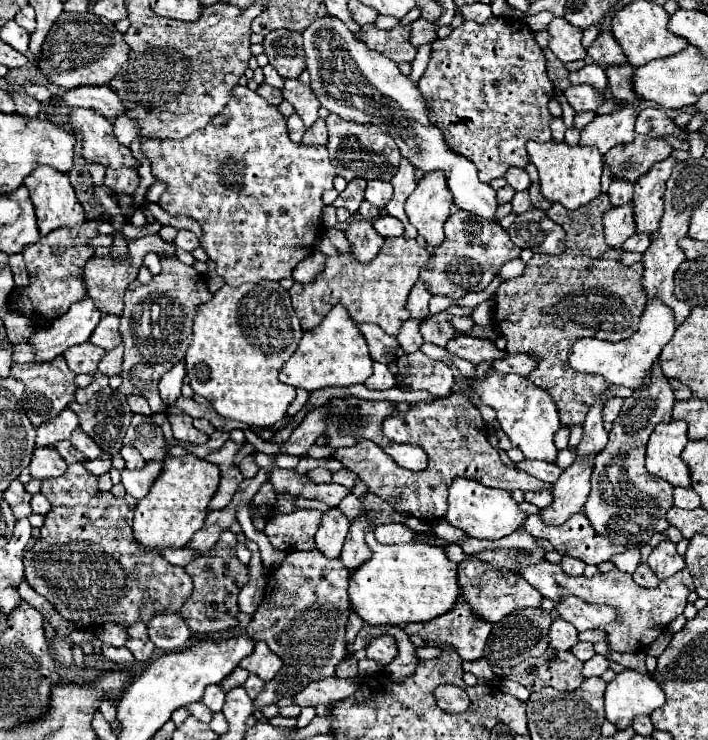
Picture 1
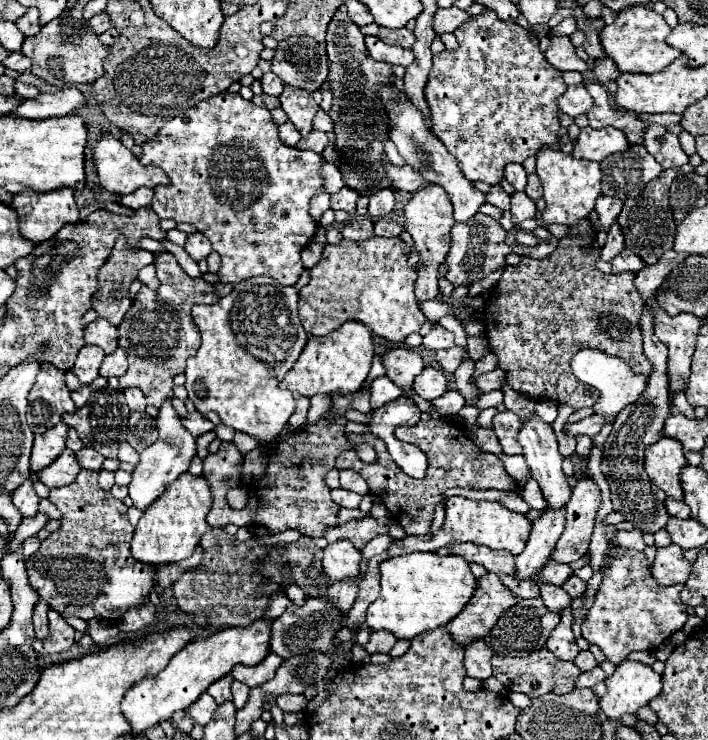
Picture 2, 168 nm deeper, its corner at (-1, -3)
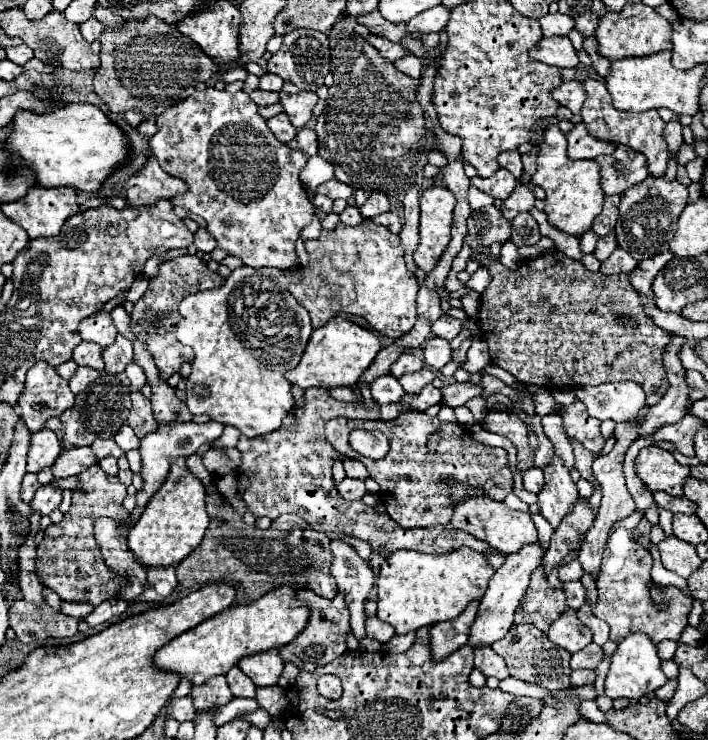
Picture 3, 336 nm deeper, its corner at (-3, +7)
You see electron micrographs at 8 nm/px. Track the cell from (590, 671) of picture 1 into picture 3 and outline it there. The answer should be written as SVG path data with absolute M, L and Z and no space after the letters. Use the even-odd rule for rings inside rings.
M574 670L570 674L570 682L572 686L586 686L586 684L594 684L594 670Z

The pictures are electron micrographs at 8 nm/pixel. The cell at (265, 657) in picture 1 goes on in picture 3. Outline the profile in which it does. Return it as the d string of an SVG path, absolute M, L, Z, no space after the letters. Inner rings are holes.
M266 650L266 652L258 652L254 656L244 656L238 662L238 668L246 676L250 676L250 680L256 686L276 686L280 674L282 674L284 662L282 662L278 650Z

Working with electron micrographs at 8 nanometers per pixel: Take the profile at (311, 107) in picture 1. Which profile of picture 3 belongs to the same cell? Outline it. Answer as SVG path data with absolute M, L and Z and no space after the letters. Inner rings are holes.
M286 82L280 90L280 104L284 106L284 112L288 114L292 126L298 130L304 128L312 118L312 108L316 106L318 96L314 92L298 90L292 82Z

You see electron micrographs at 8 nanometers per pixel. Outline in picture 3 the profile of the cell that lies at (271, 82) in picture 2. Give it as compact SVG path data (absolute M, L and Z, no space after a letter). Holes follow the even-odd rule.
M268 72L260 78L260 90L272 90L272 92L278 92L278 90L282 88L282 84L284 84L282 78L278 78L278 76L274 76L274 74L268 74Z

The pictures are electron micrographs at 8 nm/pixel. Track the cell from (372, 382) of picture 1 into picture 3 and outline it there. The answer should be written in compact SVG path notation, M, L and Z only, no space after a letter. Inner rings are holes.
M386 374L386 376L380 376L376 378L372 384L370 384L370 392L372 392L372 398L376 404L392 404L392 402L400 402L402 396L404 396L404 390L400 386L400 382Z

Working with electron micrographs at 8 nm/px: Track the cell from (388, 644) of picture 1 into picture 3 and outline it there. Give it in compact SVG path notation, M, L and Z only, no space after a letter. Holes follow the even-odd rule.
M368 618L366 620L366 634L378 642L388 642L396 632L390 624L382 622L380 618Z

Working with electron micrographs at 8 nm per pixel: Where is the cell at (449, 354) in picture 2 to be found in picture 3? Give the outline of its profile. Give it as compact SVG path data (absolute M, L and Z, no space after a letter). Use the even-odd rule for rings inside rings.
M436 336L428 338L422 348L424 348L424 362L426 362L426 366L430 366L434 370L444 368L452 360L450 358L450 354L452 354L450 342L446 342L444 338L436 338Z

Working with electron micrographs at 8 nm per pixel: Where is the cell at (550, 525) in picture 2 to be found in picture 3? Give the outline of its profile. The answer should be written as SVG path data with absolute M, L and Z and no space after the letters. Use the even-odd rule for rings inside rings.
M530 544L524 546L518 554L508 554L506 562L494 572L494 576L490 578L488 590L484 594L484 598L480 600L478 606L478 614L476 620L472 622L470 628L470 638L468 638L468 646L470 648L478 648L478 646L492 646L496 640L500 640L512 626L514 622L514 612L522 600L524 590L528 588L530 582L530 574L534 568L538 568L542 562L542 548L540 544Z

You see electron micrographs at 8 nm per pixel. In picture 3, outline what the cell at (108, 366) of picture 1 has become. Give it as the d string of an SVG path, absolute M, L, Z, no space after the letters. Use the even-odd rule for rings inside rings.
M122 334L116 336L116 342L102 350L102 358L106 362L108 374L120 374L132 362L132 342L126 340Z

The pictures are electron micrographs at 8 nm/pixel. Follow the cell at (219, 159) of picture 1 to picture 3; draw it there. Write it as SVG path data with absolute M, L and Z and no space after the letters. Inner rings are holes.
M216 88L196 90L192 96L158 116L158 132L150 138L150 148L164 172L188 184L188 192L172 198L172 204L202 216L208 222L208 232L214 236L218 248L242 258L250 268L288 270L298 266L296 240L300 230L312 222L314 214L308 192L298 180L308 158L274 138L248 94L230 94Z

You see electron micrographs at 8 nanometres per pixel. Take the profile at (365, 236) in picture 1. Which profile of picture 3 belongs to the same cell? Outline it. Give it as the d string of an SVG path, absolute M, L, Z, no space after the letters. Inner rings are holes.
M346 206L338 216L340 216L340 222L346 224L346 226L356 226L356 224L360 224L364 220L356 206Z

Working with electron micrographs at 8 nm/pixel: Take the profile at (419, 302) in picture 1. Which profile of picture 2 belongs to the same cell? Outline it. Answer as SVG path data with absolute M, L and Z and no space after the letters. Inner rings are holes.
M426 184L420 188L404 206L404 218L406 218L406 230L412 234L414 244L420 252L420 262L424 262L424 268L418 268L418 280L416 280L416 298L418 302L436 300L438 290L438 268L444 262L444 256L450 248L450 228L454 224L452 218L452 202L448 196L444 196L444 188L438 184Z

